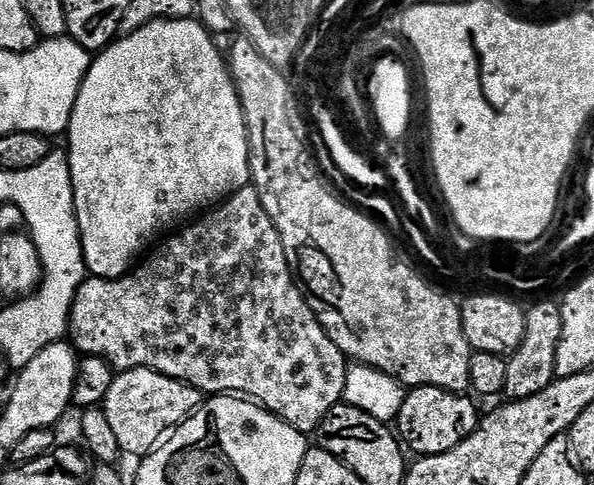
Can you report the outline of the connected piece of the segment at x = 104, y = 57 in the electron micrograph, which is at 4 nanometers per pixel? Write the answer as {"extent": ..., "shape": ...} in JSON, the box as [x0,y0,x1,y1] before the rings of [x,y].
{"extent":[68,19,251,280],"shape":[[[197,19],[156,20],[140,26],[134,33],[115,40],[91,59],[90,69],[80,86],[80,94],[76,98],[76,106],[72,110],[68,129],[68,137],[70,136],[68,155],[74,187],[74,209],[78,215],[82,253],[90,276],[99,276],[105,280],[119,280],[135,267],[139,259],[137,256],[141,254],[145,244],[153,245],[155,241],[165,237],[171,230],[177,229],[183,222],[213,209],[251,183],[250,143],[246,137],[244,110],[240,106],[238,91],[234,79],[230,77],[227,61],[218,53],[213,39],[215,40],[215,37],[210,29],[205,28]]]}

